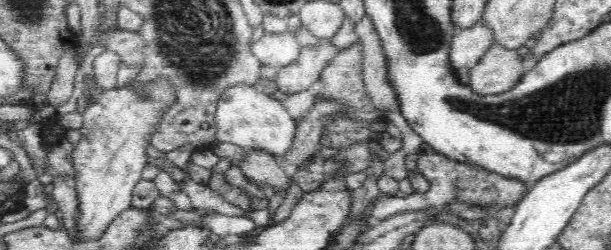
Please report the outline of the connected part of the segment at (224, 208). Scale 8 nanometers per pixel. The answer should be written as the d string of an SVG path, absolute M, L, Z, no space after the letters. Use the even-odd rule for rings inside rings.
M148 157L148 164L152 167L158 166L160 171L170 174L172 180L178 184L185 193L186 198L191 201L191 205L196 209L210 209L221 215L230 217L250 217L250 211L244 211L236 205L225 201L219 193L210 187L198 185L189 178L186 170L175 169L175 165L167 159L151 159Z

